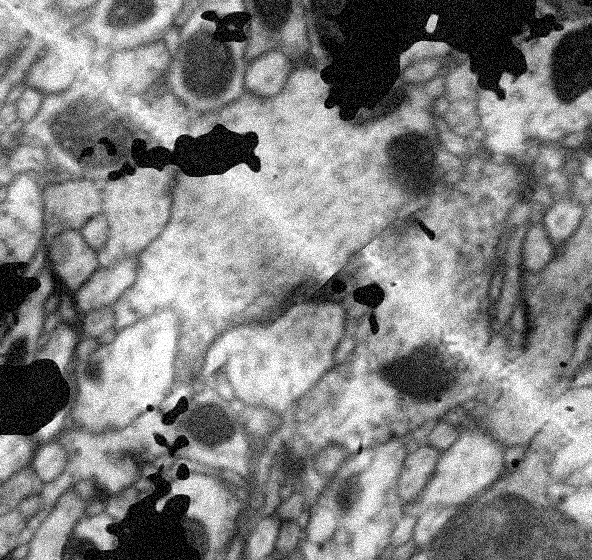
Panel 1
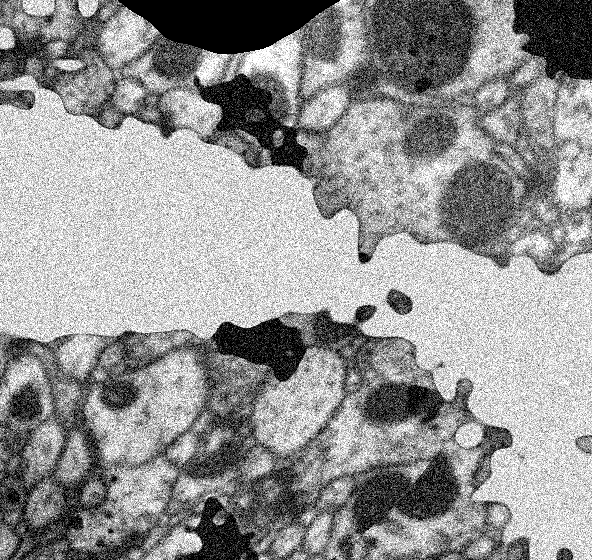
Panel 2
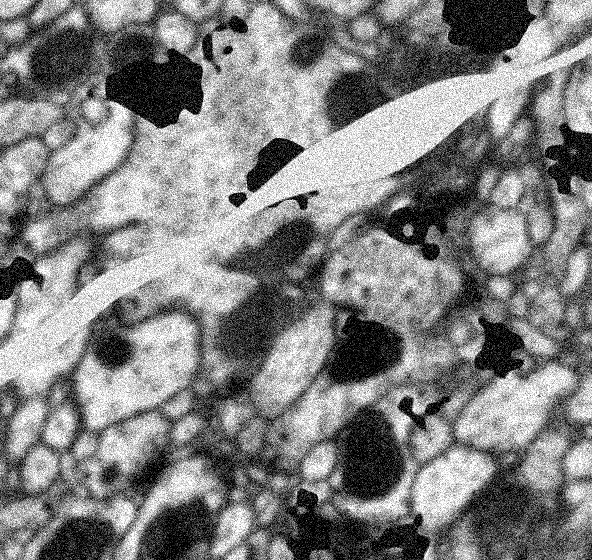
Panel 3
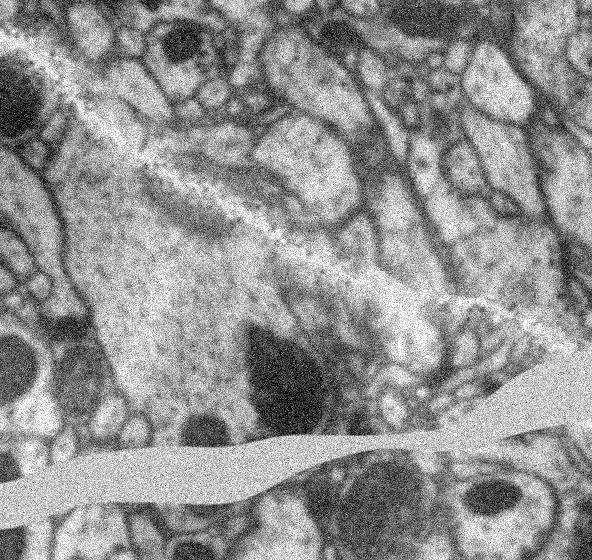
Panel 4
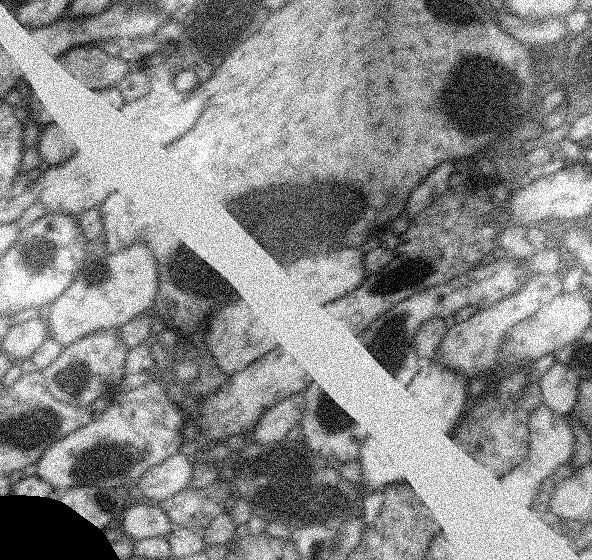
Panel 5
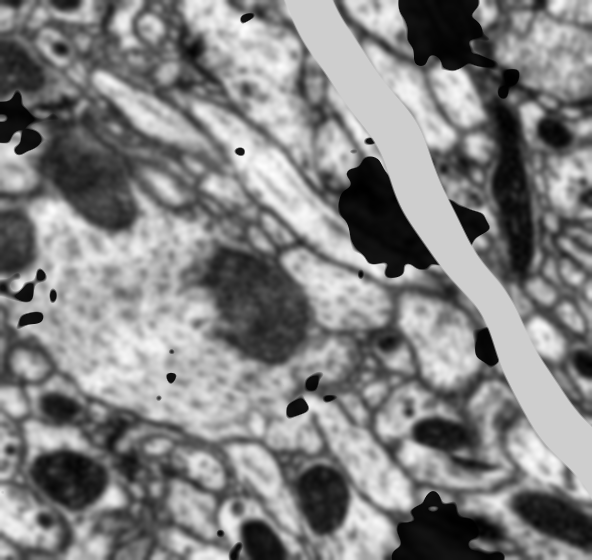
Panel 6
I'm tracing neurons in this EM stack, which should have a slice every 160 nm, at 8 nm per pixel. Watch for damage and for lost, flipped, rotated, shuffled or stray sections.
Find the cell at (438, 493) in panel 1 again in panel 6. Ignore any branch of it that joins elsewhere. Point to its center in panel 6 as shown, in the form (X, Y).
(452, 83)

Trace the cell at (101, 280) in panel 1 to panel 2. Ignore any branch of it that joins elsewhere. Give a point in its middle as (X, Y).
(76, 358)

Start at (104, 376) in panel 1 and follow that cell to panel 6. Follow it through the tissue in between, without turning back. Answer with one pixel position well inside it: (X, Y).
(368, 463)

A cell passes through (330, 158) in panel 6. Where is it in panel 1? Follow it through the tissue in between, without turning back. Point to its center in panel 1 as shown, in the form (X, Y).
(420, 464)

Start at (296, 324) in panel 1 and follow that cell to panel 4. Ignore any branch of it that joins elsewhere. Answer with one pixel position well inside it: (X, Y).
(293, 143)

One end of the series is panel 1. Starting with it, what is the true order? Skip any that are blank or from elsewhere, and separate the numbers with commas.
1, 2, 3, 5, 4, 6

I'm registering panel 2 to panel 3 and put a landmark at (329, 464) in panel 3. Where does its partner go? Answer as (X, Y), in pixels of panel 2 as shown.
(339, 515)

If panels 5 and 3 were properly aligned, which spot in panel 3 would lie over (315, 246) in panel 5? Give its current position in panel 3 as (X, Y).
(299, 326)

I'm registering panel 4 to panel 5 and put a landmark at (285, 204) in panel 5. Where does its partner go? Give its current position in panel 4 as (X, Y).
(179, 207)

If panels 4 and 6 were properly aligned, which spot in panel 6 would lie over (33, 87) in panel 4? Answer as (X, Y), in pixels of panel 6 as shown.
(323, 481)

